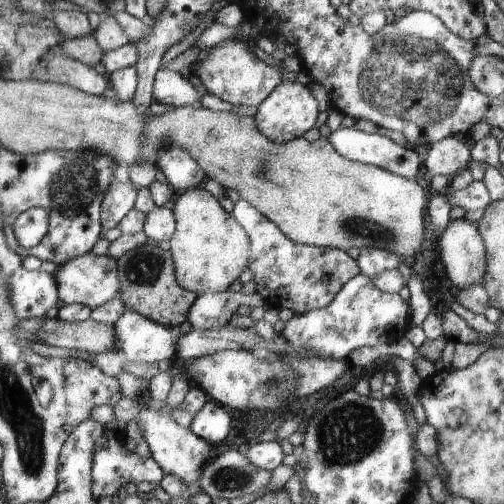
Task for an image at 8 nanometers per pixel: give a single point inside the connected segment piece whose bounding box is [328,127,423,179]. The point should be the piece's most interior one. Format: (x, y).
(371, 149)

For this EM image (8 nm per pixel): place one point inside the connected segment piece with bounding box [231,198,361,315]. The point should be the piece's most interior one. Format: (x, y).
(288, 274)

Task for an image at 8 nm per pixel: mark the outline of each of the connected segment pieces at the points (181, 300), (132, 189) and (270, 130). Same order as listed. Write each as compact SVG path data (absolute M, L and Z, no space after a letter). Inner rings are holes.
M154 242L130 250L118 259L118 271L122 280L119 298L126 309L172 328L188 321L190 308L200 296L181 286L174 267L174 255L170 250L162 250Z
M128 180L124 183L114 182L102 202L102 228L105 232L119 227L119 223L134 209L139 188Z
M297 80L293 82L283 81L270 97L265 102L258 106L256 121L258 122L259 130L267 135L267 138L275 141L276 143L288 143L296 138L305 136L319 118L319 102L317 98L311 94L309 84L301 84Z

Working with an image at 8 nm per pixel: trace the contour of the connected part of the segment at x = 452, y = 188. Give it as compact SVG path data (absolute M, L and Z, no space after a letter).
M463 179L450 182L444 192L448 196L448 201L452 202L452 206L460 206L467 212L483 210L492 203L489 190L482 181Z

